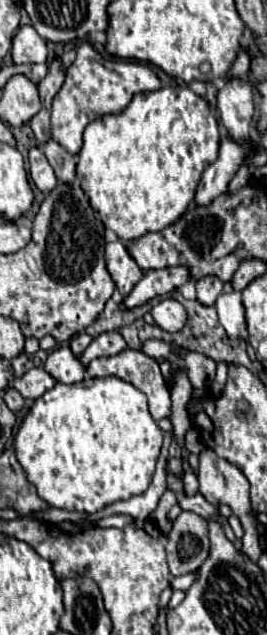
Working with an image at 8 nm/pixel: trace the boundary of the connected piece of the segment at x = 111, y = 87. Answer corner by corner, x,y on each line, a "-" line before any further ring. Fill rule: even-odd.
83,43
77,49
77,59
67,69
65,83
53,101
53,109
51,109
53,137
71,155
77,155
81,149
81,137
87,123
107,113
119,113
131,103
135,93
155,91
159,87
161,87
159,77
147,65
137,61
103,59
89,43

